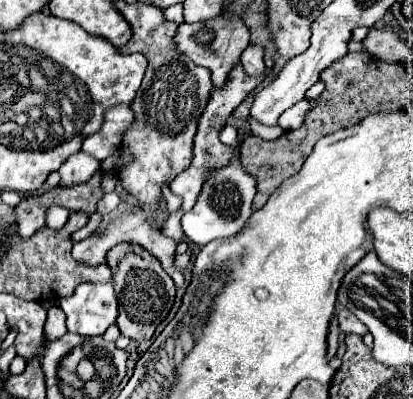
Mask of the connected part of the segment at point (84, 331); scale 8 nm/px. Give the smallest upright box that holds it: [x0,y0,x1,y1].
[59,281,119,337]

